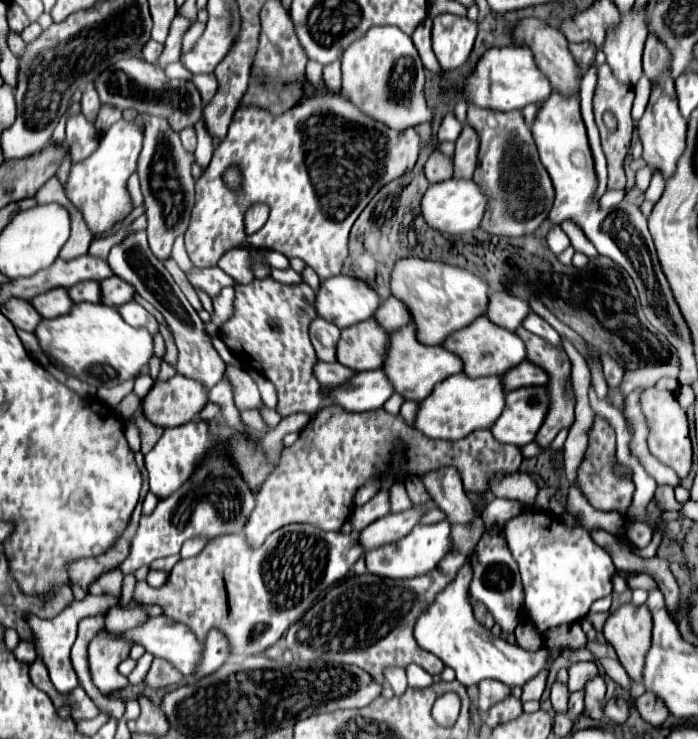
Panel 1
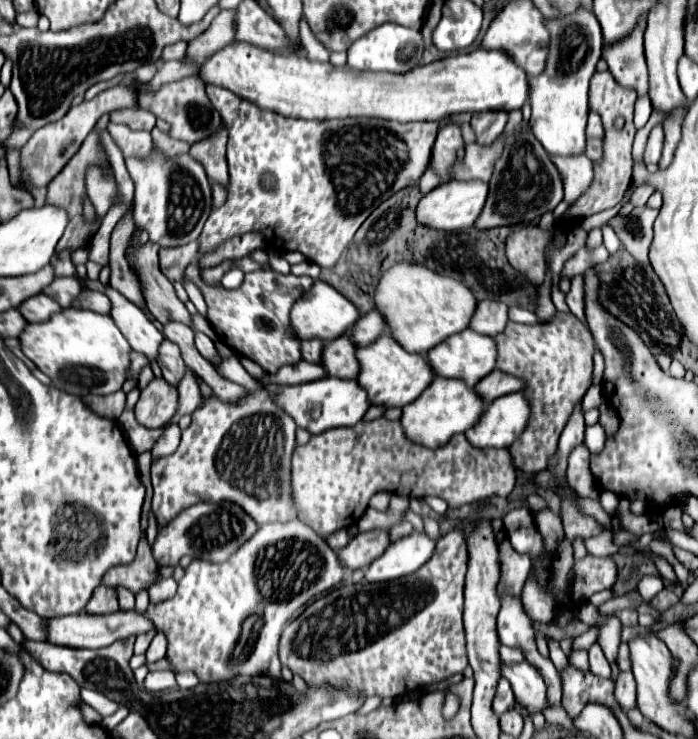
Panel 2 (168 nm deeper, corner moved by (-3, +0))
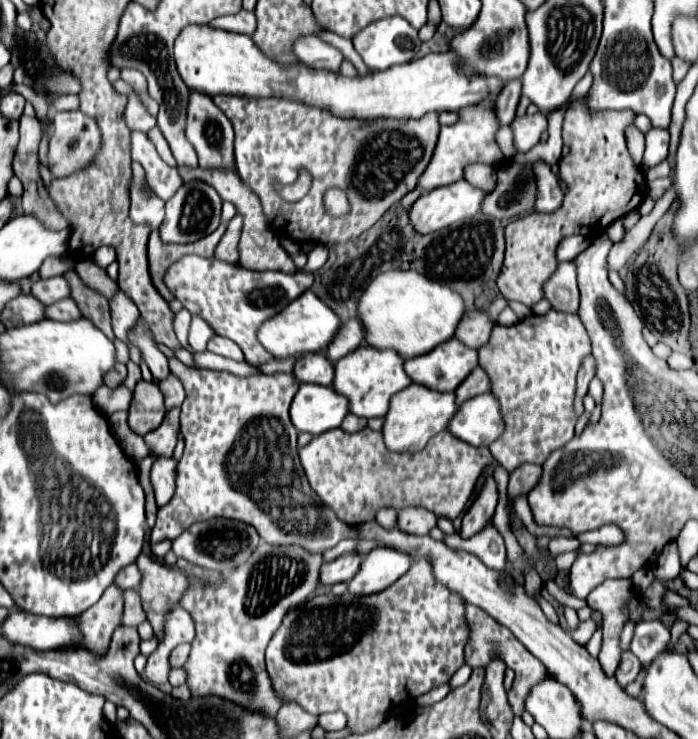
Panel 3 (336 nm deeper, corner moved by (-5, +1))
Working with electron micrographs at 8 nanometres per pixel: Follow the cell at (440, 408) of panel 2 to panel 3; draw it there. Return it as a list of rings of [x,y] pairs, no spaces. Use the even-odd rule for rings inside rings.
[[[412,384],[404,388],[400,394],[392,396],[392,408],[386,414],[386,422],[382,428],[384,442],[390,450],[396,452],[420,452],[428,444],[432,436],[440,430],[446,430],[450,420],[456,416],[460,406],[456,404],[454,392],[438,392],[422,384]]]

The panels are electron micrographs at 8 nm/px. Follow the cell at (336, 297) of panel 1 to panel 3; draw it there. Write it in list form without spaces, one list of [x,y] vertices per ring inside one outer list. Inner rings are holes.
[[[306,290],[300,298],[290,302],[276,318],[264,322],[264,326],[260,326],[258,330],[258,338],[262,346],[274,354],[274,358],[286,358],[294,356],[296,352],[306,354],[306,352],[326,350],[340,326],[342,326],[340,316],[326,302],[322,302],[312,290]]]

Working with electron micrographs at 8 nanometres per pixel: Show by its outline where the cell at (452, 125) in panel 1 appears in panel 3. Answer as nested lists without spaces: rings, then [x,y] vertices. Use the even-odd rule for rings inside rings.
[[[484,102],[484,106],[472,106],[468,110],[458,110],[460,120],[452,126],[440,128],[440,138],[434,150],[434,156],[426,168],[426,172],[420,176],[418,186],[424,186],[426,190],[434,190],[438,186],[448,186],[462,178],[462,170],[470,162],[482,162],[492,164],[500,160],[500,148],[494,142],[494,134],[498,130],[496,116],[492,114],[492,104]]]

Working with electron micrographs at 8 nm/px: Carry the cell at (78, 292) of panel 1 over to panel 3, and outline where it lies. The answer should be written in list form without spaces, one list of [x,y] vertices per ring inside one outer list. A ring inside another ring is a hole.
[[[54,276],[48,280],[38,280],[32,286],[32,294],[36,294],[36,298],[40,298],[40,302],[44,302],[46,306],[64,300],[70,296],[70,286],[68,280],[64,276]]]

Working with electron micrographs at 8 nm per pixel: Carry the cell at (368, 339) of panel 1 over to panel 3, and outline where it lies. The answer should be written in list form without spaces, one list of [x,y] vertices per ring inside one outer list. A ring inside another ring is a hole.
[[[326,352],[304,354],[294,366],[294,376],[300,382],[316,382],[322,386],[330,386],[334,382],[334,364],[328,360]]]

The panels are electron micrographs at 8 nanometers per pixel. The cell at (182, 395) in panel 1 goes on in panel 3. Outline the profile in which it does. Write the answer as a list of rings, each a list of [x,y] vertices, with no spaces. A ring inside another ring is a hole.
[[[140,380],[136,384],[134,398],[130,404],[130,416],[128,416],[130,428],[144,436],[162,424],[164,414],[166,406],[160,388],[154,382]]]

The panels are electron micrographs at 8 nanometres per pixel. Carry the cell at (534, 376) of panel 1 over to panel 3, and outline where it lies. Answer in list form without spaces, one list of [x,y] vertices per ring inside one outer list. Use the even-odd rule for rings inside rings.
[[[478,366],[476,370],[472,370],[472,374],[456,388],[456,398],[460,398],[460,404],[468,402],[470,398],[478,396],[478,394],[484,394],[484,392],[490,392],[492,390],[492,384],[490,384],[490,378],[488,374]]]

